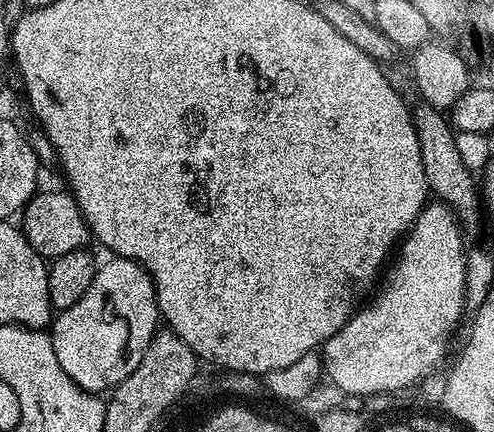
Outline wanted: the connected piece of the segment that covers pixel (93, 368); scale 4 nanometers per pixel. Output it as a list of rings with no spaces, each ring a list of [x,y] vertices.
[[[115,256],[110,260],[112,262],[104,266],[102,263],[96,269],[93,284],[89,284],[85,296],[81,296],[73,308],[58,311],[49,326],[53,352],[57,352],[57,364],[65,368],[65,376],[88,392],[110,391],[119,386],[121,380],[128,378],[133,368],[141,364],[141,356],[145,356],[161,322],[159,305],[155,302],[155,283],[147,275],[147,269],[129,258]]]

